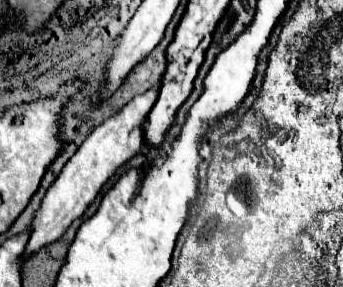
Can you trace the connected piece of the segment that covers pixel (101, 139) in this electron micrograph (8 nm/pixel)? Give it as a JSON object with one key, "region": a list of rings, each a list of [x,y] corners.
{"region":[[[161,84],[135,96],[115,116],[107,118],[83,140],[83,144],[77,148],[75,156],[65,164],[65,168],[53,182],[49,194],[45,194],[45,198],[43,198],[41,210],[35,214],[35,220],[31,224],[31,236],[29,236],[29,242],[25,248],[27,250],[25,256],[31,256],[39,248],[59,240],[65,234],[65,230],[71,226],[71,222],[83,216],[87,206],[95,200],[101,186],[115,174],[115,170],[139,152],[139,148],[143,146],[143,140],[145,140],[143,124],[157,100],[159,86]]]}

